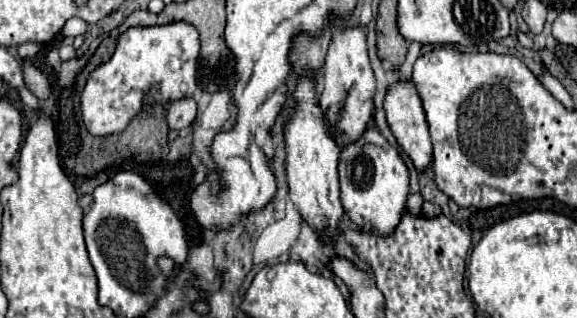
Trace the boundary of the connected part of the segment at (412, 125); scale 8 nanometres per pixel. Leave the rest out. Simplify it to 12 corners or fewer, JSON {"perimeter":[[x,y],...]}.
{"perimeter":[[411,80],[389,86],[389,128],[423,170],[431,136],[421,96]]}

